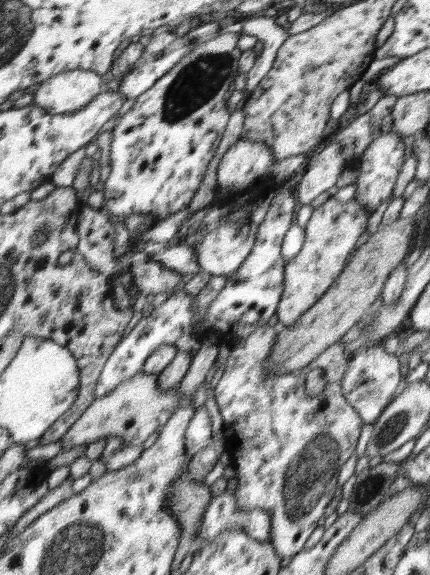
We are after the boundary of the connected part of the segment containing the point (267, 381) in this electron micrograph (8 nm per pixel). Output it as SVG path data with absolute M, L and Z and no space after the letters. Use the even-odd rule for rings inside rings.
M279 324L274 327L261 325L246 339L238 340L231 346L232 352L214 390L214 397L224 420L222 434L225 451L232 456L236 470L236 506L242 510L254 510L258 515L266 515L271 519L268 541L283 559L298 554L310 534L318 528L318 522L334 496L338 474L346 460L355 453L364 422L342 395L342 376L356 352L345 354L346 344L338 342L298 371L268 375L268 356L272 354L280 329ZM314 369L324 371L327 384L318 397L311 398L306 394L305 382L307 374Z

